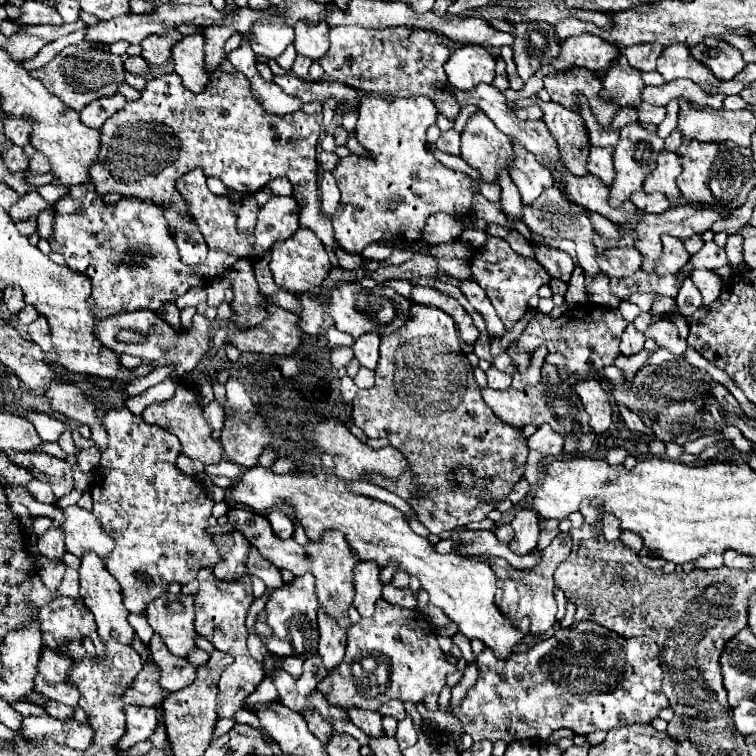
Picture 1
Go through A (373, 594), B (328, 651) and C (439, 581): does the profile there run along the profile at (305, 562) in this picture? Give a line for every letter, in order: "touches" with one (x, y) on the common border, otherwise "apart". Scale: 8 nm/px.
A: touches (352, 583)
B: touches (332, 618)
C: touches (344, 539)

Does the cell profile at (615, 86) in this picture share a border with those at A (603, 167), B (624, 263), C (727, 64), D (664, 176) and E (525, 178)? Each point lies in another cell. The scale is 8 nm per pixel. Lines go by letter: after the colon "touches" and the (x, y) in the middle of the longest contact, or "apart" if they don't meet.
A: apart
B: apart
C: apart
D: apart
E: apart

